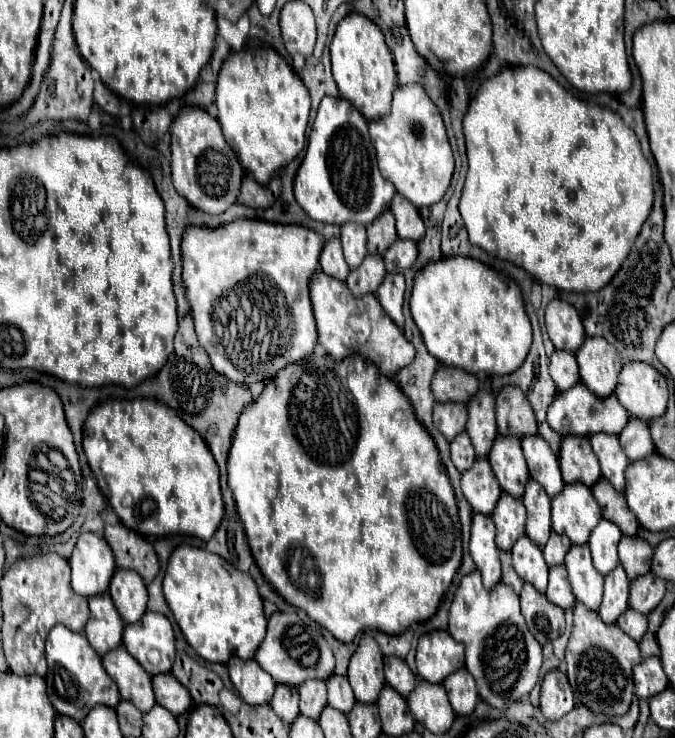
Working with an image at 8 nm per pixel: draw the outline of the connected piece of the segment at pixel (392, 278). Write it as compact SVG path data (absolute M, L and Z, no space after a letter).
M387 274L385 282L377 290L377 298L383 310L393 318L393 322L403 328L403 302L405 302L405 278L403 274Z

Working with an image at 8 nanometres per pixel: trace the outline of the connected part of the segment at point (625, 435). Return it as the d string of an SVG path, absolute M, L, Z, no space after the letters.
M631 418L629 426L619 434L619 440L621 440L621 448L625 450L631 462L643 460L655 452L655 446L649 434L649 422L645 420Z

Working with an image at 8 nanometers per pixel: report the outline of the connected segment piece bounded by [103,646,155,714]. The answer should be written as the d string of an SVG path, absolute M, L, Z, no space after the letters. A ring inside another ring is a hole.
M119 646L117 650L103 656L103 666L117 682L123 700L133 702L143 714L155 706L151 676L141 670L141 666L137 666L137 660L125 650L125 646Z

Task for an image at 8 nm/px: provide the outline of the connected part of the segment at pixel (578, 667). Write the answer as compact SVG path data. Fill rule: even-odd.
M575 604L573 610L573 632L565 650L567 660L567 678L575 694L575 704L583 704L593 712L605 716L621 716L629 710L635 696L633 690L633 666L639 664L641 652L639 644L619 630L617 624L609 626L601 622L599 614L587 606Z

